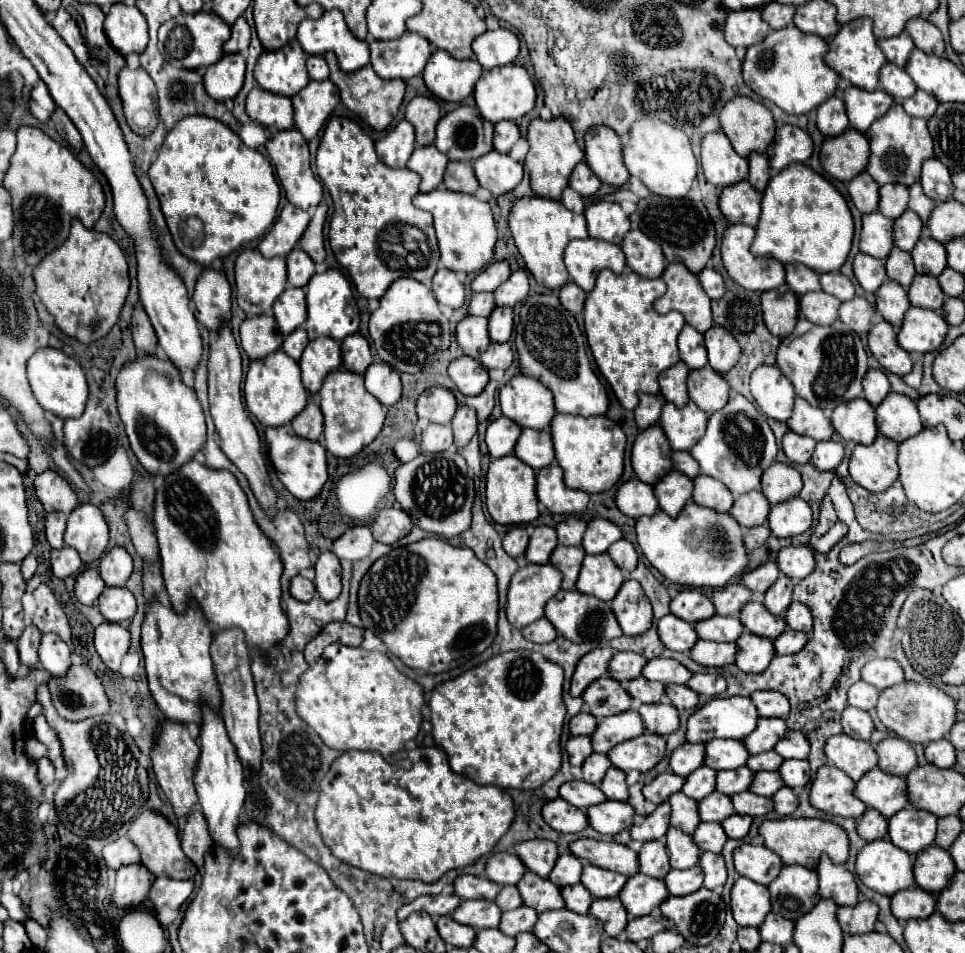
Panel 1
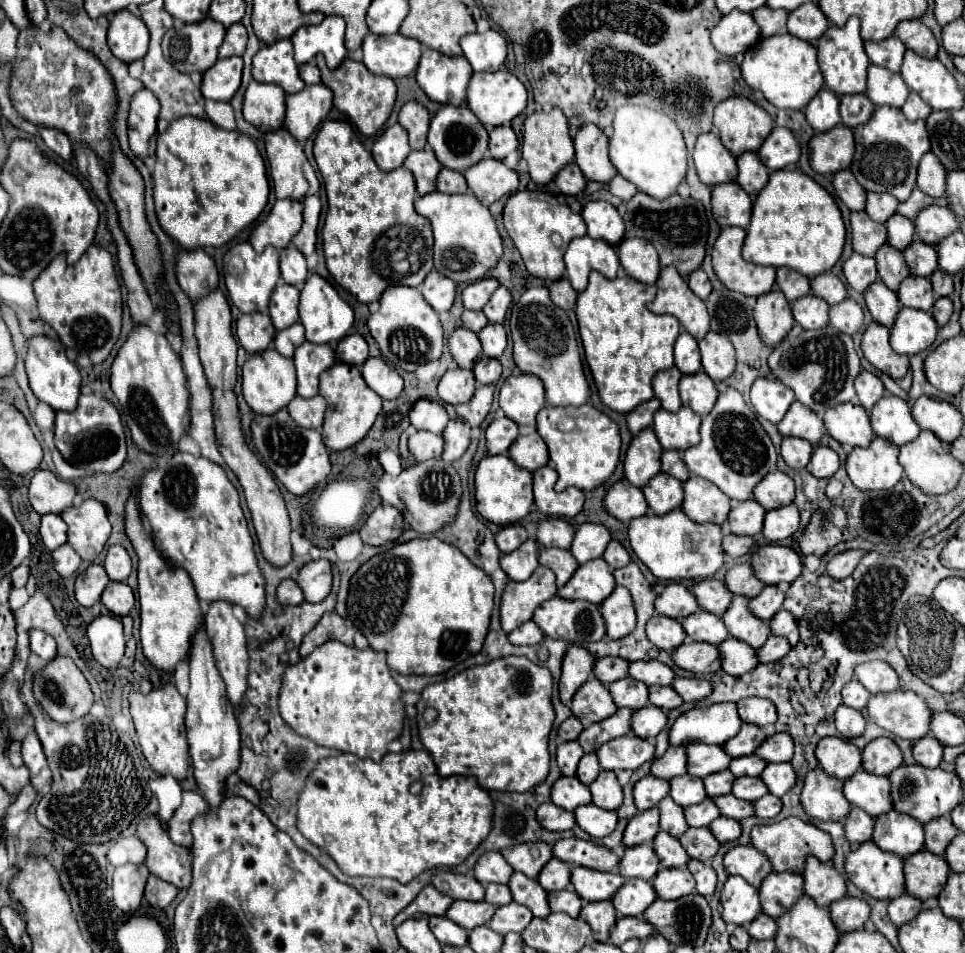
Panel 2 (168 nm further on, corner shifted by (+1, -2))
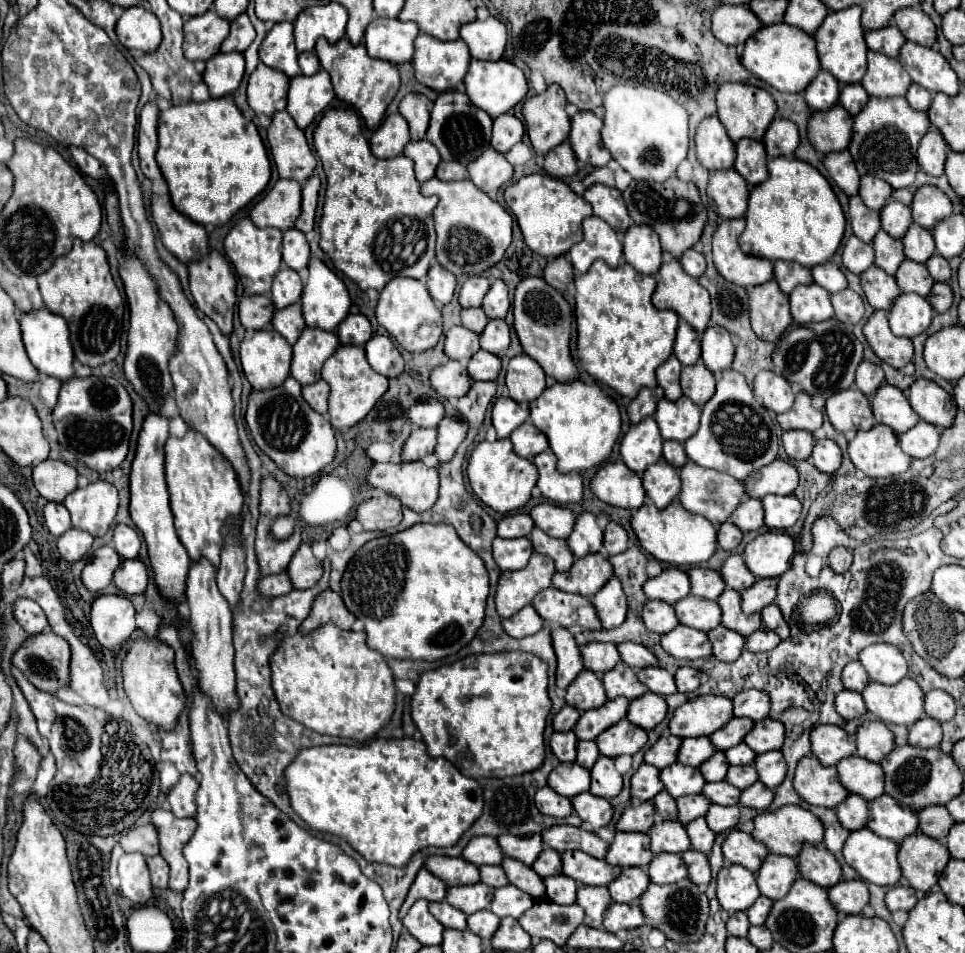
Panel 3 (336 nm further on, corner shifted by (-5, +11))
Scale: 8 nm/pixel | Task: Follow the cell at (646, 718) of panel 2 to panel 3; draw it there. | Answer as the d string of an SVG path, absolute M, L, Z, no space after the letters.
M646 692L644 696L630 702L628 720L644 730L652 730L666 718L666 700L654 692Z

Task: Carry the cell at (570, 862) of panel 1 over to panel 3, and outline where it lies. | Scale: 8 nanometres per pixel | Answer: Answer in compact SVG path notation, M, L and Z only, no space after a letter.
M544 848L542 854L536 858L536 862L532 864L534 872L540 874L542 878L548 878L548 876L556 876L562 872L562 858L556 850L552 848Z

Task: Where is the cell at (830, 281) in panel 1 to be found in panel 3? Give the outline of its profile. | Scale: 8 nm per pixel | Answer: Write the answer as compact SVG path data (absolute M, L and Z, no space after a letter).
M824 262L824 264L814 266L812 268L812 278L814 278L816 284L830 290L832 294L840 292L840 290L844 290L848 286L844 272L834 262Z

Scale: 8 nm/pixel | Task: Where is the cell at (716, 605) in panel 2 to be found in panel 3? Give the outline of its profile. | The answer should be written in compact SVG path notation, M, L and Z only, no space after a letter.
M700 566L690 568L688 576L690 576L690 584L692 584L690 594L706 598L706 600L718 600L722 590L726 588L720 572L714 572L708 568L700 568Z

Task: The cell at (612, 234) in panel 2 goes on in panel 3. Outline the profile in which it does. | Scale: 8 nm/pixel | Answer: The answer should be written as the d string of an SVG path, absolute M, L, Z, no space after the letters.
M594 184L584 192L584 200L592 206L594 216L602 218L618 234L624 234L632 226L620 190L608 188L604 184Z

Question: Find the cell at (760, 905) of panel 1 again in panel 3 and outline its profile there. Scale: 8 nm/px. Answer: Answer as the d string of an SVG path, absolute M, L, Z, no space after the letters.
M730 864L718 872L718 900L724 910L740 912L748 910L752 902L760 896L756 876L744 866Z

